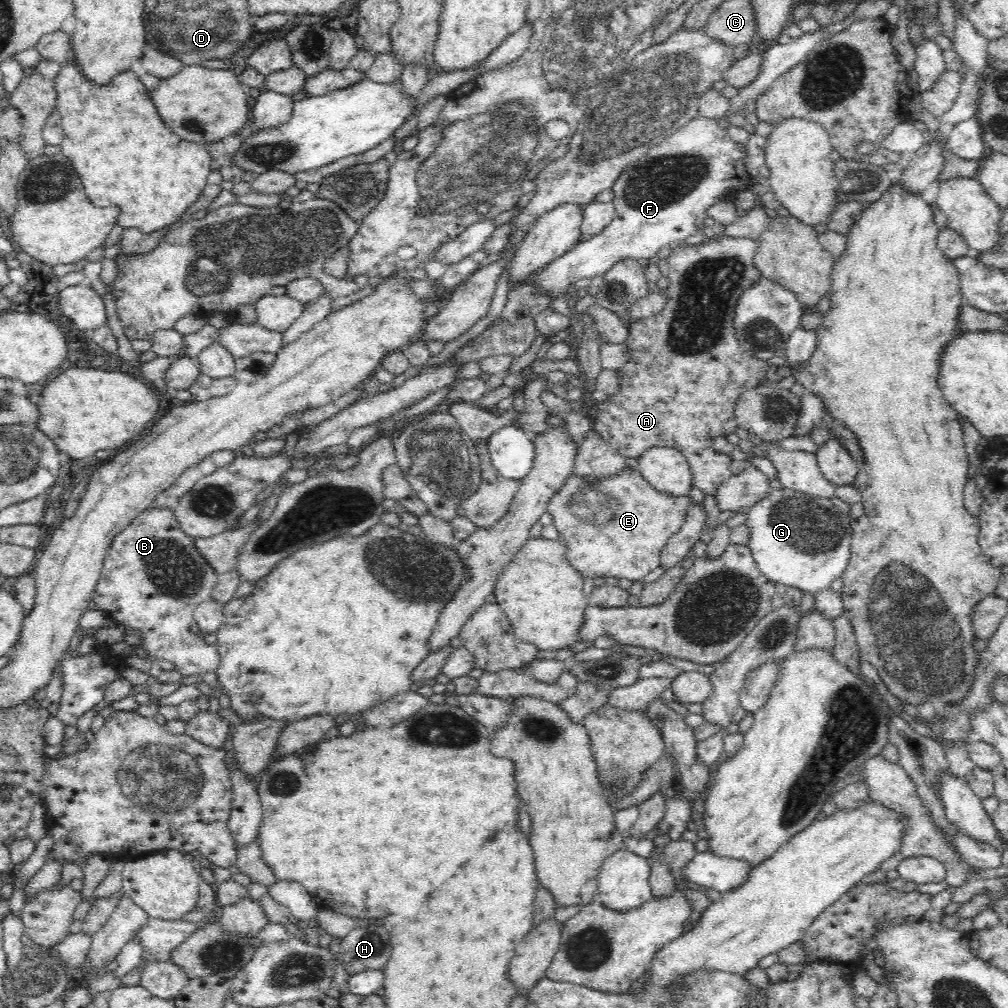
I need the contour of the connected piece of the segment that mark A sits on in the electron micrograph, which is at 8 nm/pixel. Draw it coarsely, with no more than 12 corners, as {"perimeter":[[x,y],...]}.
{"perimeter":[[761,241],[659,262],[666,306],[629,324],[620,392],[592,429],[624,457],[678,449],[708,496],[716,437],[770,361],[733,312]]}

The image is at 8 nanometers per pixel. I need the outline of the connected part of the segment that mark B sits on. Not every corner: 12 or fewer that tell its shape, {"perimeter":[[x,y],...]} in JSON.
{"perimeter":[[174,509],[116,534],[92,600],[138,630],[137,655],[216,671],[192,632],[214,567]]}

